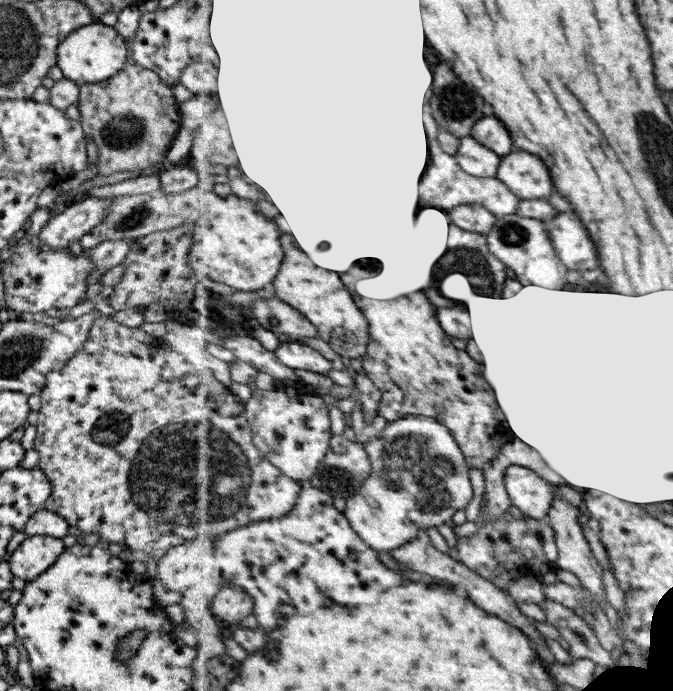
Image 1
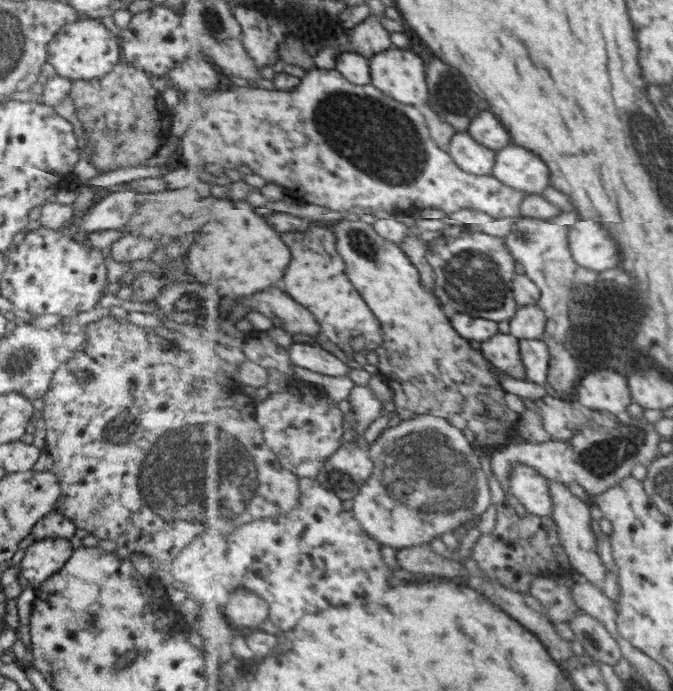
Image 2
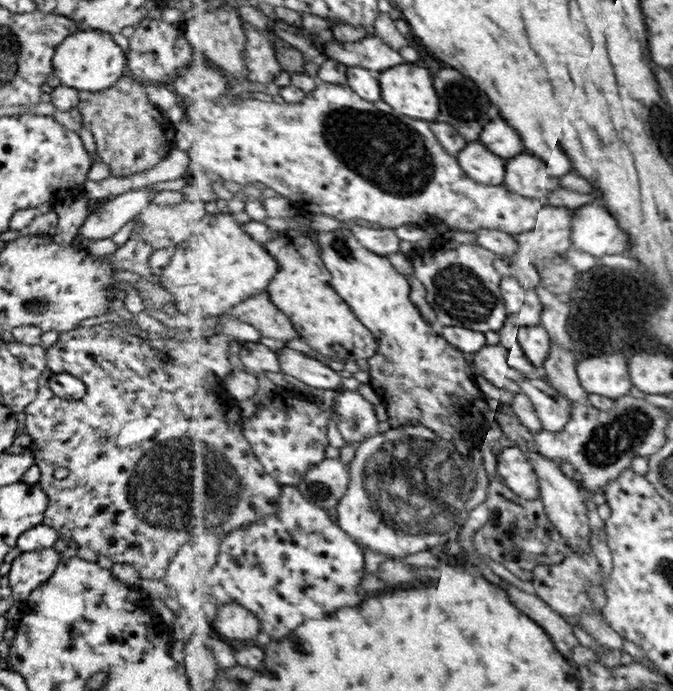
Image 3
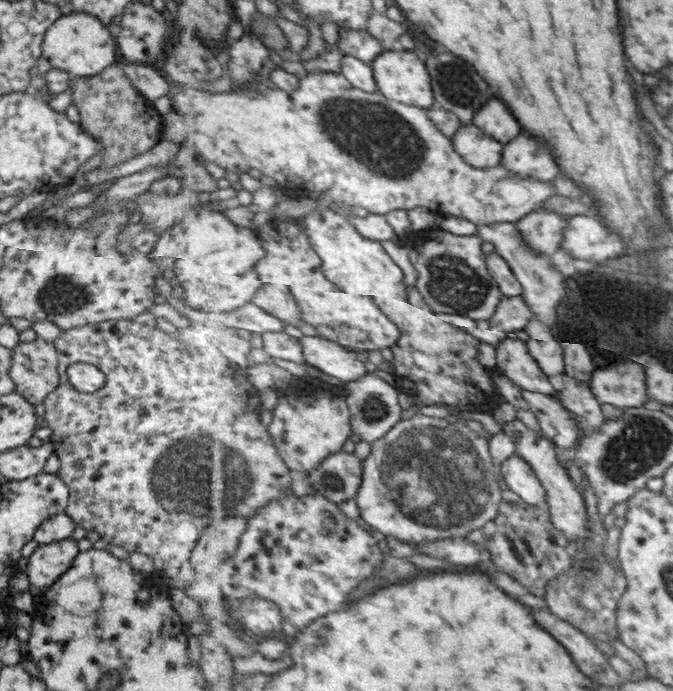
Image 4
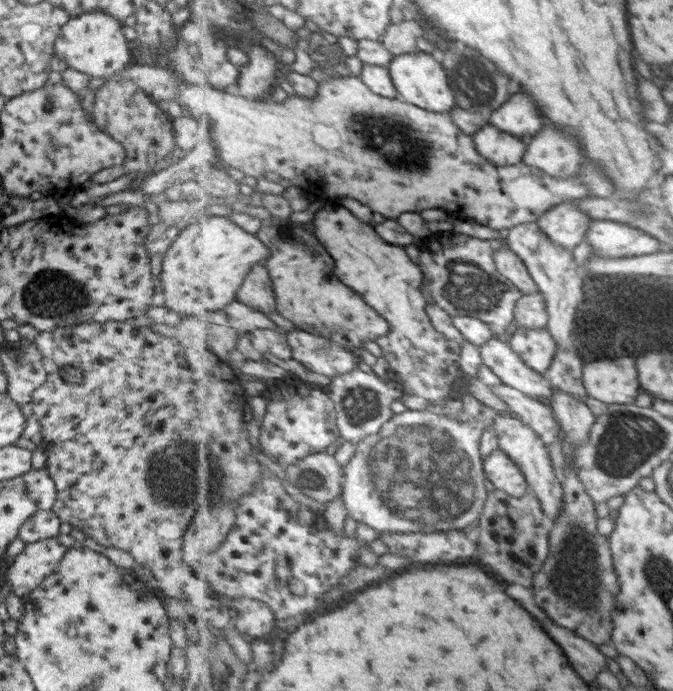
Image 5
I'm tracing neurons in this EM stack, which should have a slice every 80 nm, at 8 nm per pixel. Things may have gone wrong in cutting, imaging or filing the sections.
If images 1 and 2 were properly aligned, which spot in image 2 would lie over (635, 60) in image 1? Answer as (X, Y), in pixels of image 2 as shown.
(626, 59)

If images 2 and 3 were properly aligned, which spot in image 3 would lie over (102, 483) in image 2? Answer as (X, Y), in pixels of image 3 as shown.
(89, 494)

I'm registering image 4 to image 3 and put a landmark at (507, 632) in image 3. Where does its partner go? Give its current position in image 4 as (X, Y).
(517, 646)

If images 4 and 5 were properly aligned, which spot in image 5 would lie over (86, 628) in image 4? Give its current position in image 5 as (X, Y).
(72, 626)

